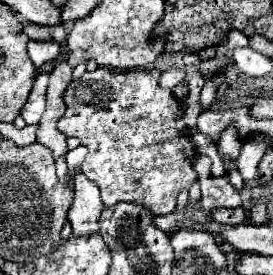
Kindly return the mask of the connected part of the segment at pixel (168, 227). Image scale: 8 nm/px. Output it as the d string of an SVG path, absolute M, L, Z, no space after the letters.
M170 213L170 215L158 215L158 217L152 219L152 223L154 223L158 229L166 231L166 233L174 233L176 229L182 229L182 227L178 225L178 219L176 219L174 213Z

